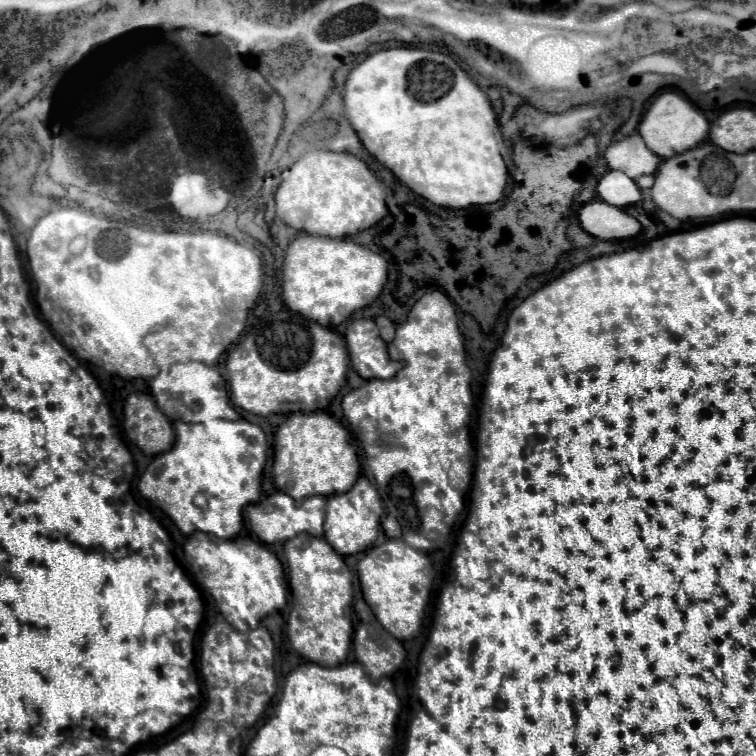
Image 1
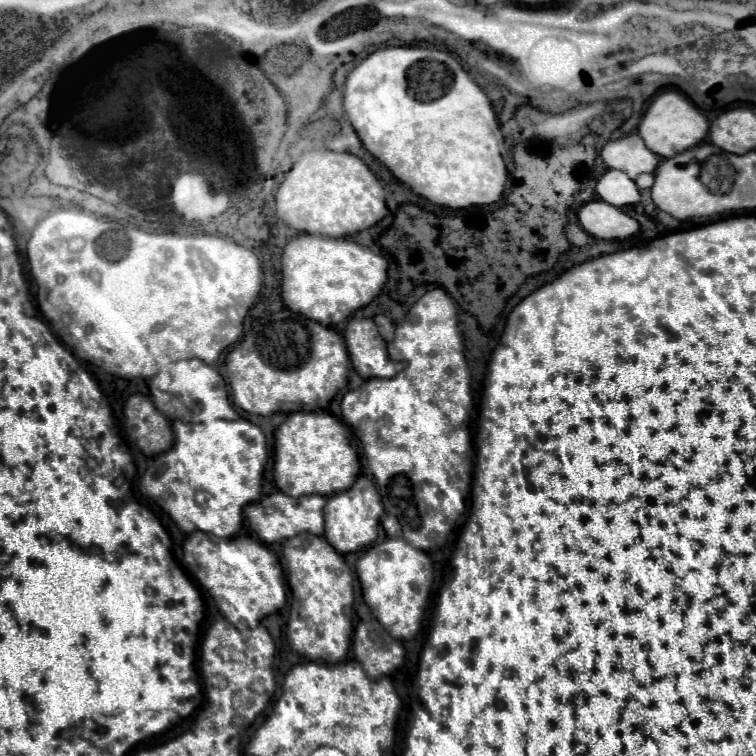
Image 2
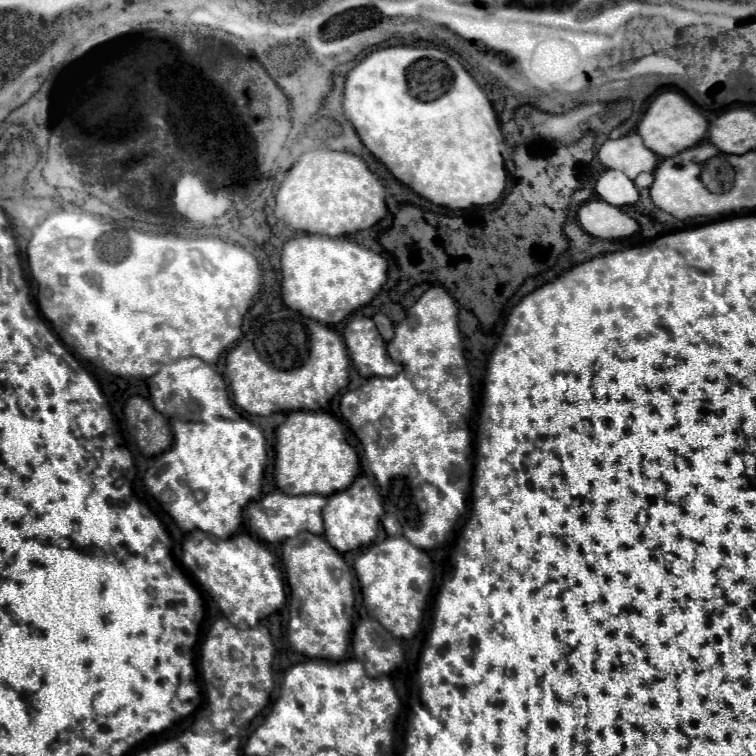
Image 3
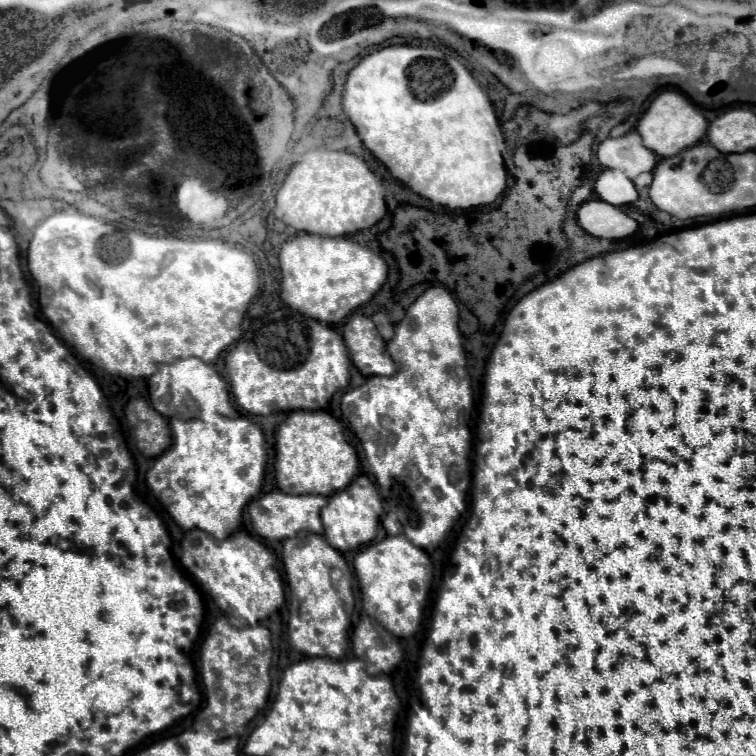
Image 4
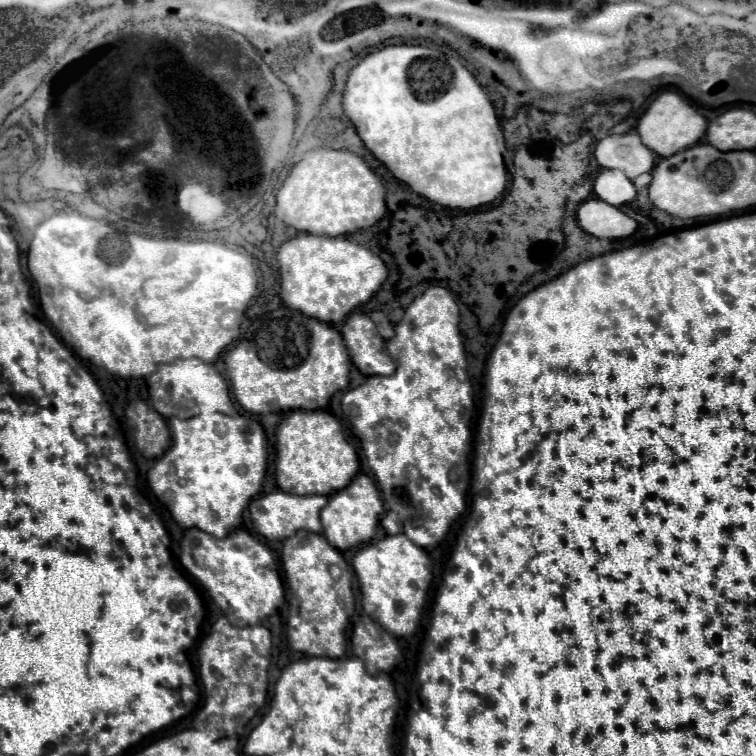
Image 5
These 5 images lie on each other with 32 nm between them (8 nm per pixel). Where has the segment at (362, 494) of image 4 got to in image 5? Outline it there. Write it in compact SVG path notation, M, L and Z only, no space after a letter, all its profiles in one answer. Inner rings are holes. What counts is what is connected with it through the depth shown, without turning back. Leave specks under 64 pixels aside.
M358 474L344 490L334 492L330 496L328 504L324 506L324 510L320 514L322 526L326 528L324 536L338 550L348 550L352 546L366 544L374 538L374 532L376 532L382 512L384 512L384 506L382 506L380 494L378 494L372 478L366 474Z

